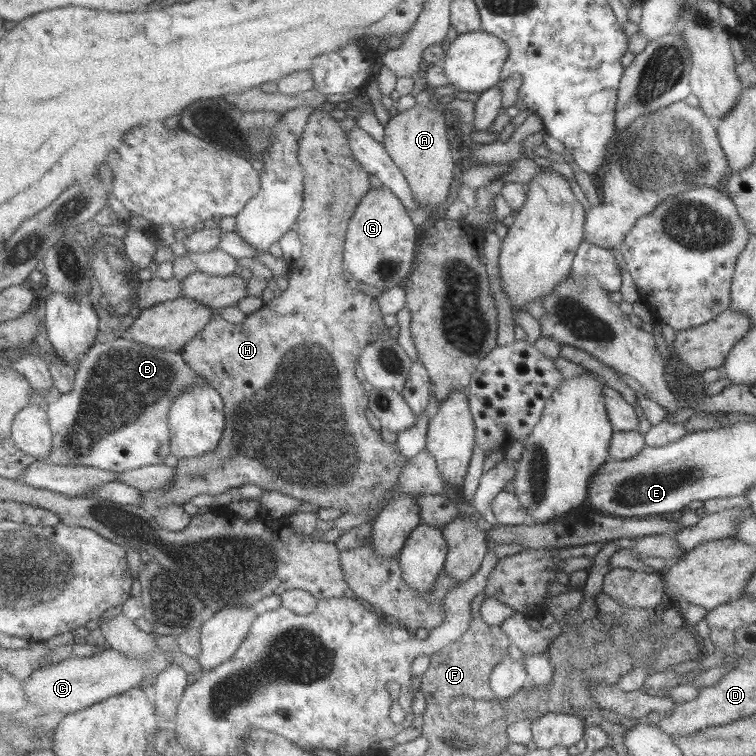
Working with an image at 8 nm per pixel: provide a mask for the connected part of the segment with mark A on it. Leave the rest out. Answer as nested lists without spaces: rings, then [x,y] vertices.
[[[437,104],[434,105],[433,108],[415,105],[411,109],[397,113],[386,124],[384,145],[392,160],[404,172],[420,207],[427,204],[441,208],[445,204],[445,196],[449,194],[453,182],[453,174],[451,174],[453,158],[447,140],[445,114]]]

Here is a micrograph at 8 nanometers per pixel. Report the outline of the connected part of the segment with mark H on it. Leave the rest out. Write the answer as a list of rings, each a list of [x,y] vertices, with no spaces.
[[[315,110],[305,126],[305,134],[300,142],[300,161],[301,166],[305,170],[304,181],[304,207],[300,217],[297,219],[298,233],[303,242],[303,255],[297,261],[293,261],[289,265],[289,283],[285,291],[281,292],[279,297],[269,301],[262,309],[259,309],[253,314],[246,315],[244,321],[239,324],[227,322],[219,309],[215,309],[212,321],[200,332],[199,335],[193,337],[191,341],[183,348],[186,361],[193,367],[193,370],[200,372],[205,378],[210,381],[209,384],[219,391],[224,399],[226,408],[226,429],[224,437],[221,439],[220,445],[212,452],[207,454],[207,458],[186,458],[180,460],[176,466],[175,484],[171,488],[163,490],[144,491],[142,504],[155,505],[157,508],[163,508],[168,504],[175,503],[178,505],[185,504],[189,498],[195,498],[199,494],[218,495],[227,492],[229,488],[239,489],[244,484],[256,484],[262,486],[266,490],[275,490],[294,496],[297,500],[303,500],[310,505],[316,505],[318,508],[337,508],[345,510],[351,514],[368,514],[370,510],[379,508],[382,498],[385,498],[400,481],[400,474],[403,472],[404,466],[409,462],[407,457],[403,456],[398,442],[385,442],[383,436],[377,430],[373,430],[373,426],[369,424],[367,418],[367,408],[370,408],[370,392],[365,390],[363,382],[357,378],[355,370],[357,364],[360,364],[361,353],[367,346],[377,340],[391,340],[388,338],[391,327],[385,324],[385,314],[383,314],[380,303],[377,302],[378,297],[371,297],[361,291],[357,291],[352,285],[353,281],[347,281],[343,277],[343,272],[347,270],[345,262],[346,239],[348,238],[348,228],[352,221],[353,215],[356,213],[357,207],[360,205],[362,198],[371,190],[371,182],[369,182],[369,172],[365,170],[361,163],[355,158],[351,144],[349,142],[348,130],[343,130],[339,120],[335,120],[331,116],[331,112],[327,110]]]

